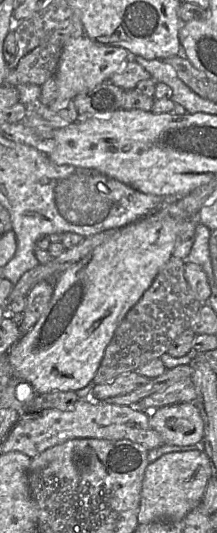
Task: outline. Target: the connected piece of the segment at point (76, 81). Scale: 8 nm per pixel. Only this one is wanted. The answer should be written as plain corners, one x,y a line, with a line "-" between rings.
85,34
69,40
63,47
54,75
58,86
57,100
73,99
76,95
91,90
104,81
108,81
112,74
128,62
127,51
123,47
95,43

